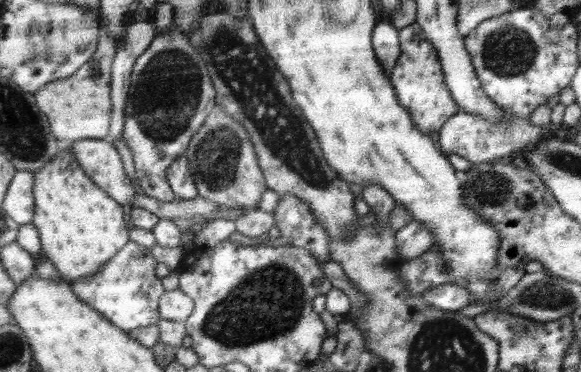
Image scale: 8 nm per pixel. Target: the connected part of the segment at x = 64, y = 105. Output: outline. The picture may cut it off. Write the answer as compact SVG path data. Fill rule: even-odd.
M101 30L101 40L93 56L75 73L47 83L33 94L39 110L45 114L51 132L60 144L79 139L102 139L110 127L112 102L110 101L111 65L116 53L116 42L109 32Z

